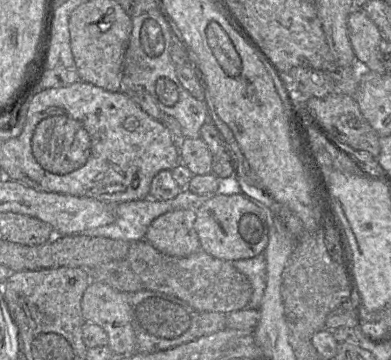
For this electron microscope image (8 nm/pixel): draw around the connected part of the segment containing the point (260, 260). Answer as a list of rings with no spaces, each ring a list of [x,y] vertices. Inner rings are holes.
[[[261,253],[253,258],[239,259],[232,262],[233,266],[242,274],[244,274],[251,283],[252,295],[246,308],[258,310],[261,305],[261,300],[266,287],[266,259],[264,253]]]

